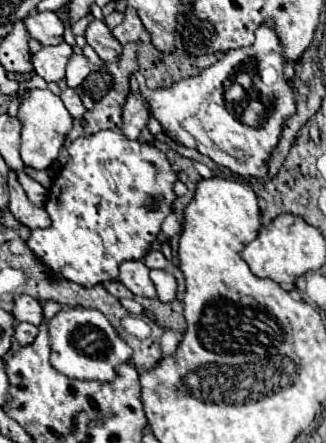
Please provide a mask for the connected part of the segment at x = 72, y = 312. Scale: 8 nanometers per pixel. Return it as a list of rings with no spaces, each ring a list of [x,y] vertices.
[[[63,306],[49,320],[51,336],[51,364],[55,370],[77,380],[101,380],[111,382],[115,378],[115,366],[129,362],[131,348],[115,334],[109,320],[93,308],[83,310],[81,306]]]

